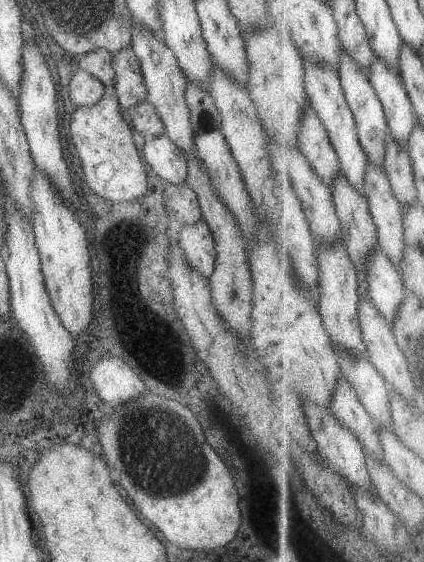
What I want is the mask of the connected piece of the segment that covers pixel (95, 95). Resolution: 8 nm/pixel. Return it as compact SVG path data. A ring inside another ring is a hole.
M81 70L71 76L67 86L67 96L71 98L71 108L90 107L108 94L107 89L94 76Z

